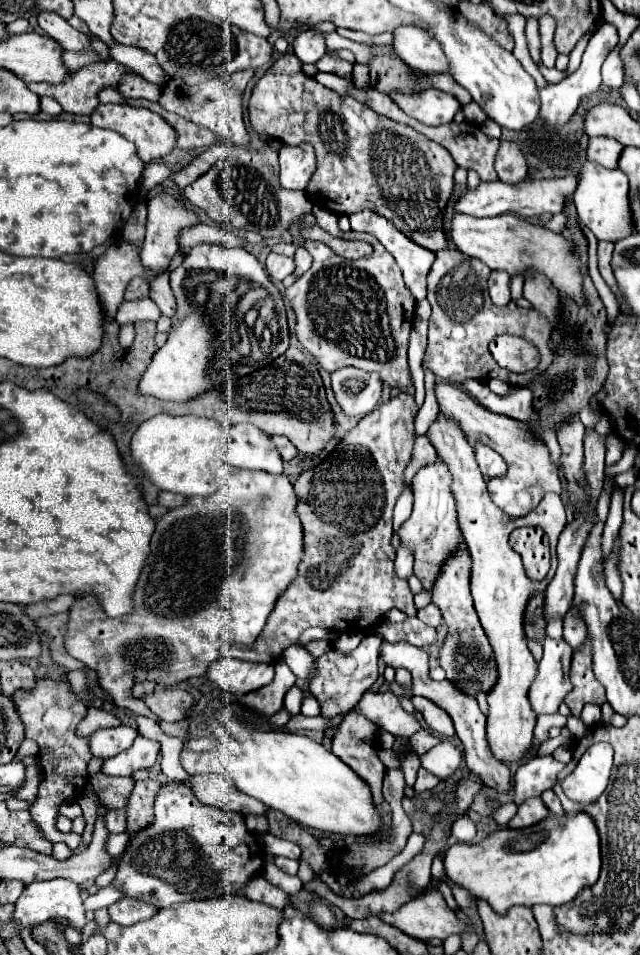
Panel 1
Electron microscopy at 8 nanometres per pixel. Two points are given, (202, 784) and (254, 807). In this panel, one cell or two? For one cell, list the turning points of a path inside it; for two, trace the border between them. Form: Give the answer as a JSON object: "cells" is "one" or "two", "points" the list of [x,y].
{"cells":"one","points":[[227,795]]}

